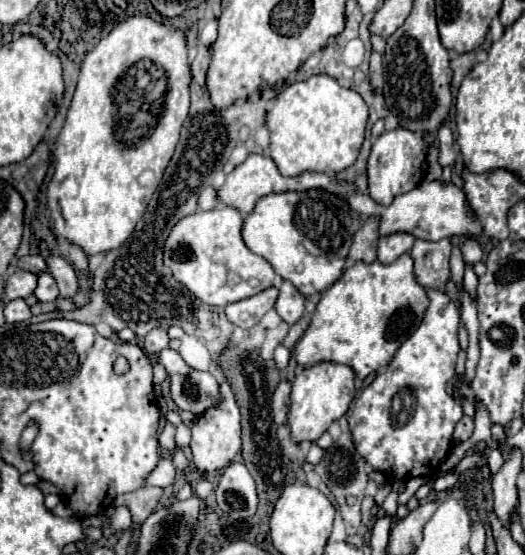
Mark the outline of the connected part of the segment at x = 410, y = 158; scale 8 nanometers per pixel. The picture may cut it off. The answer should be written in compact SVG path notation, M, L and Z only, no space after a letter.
M397 128L391 132L383 132L371 148L367 162L367 180L369 180L369 196L383 206L389 206L395 196L413 190L423 180L423 162L425 148L421 146L421 136L417 132Z

